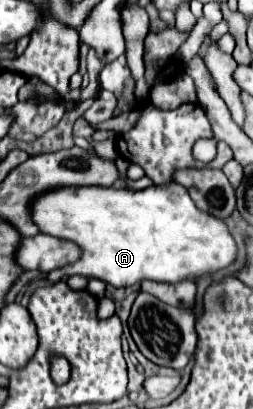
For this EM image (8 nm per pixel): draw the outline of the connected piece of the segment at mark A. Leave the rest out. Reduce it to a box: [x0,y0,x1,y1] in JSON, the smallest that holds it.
[30,182,236,288]

